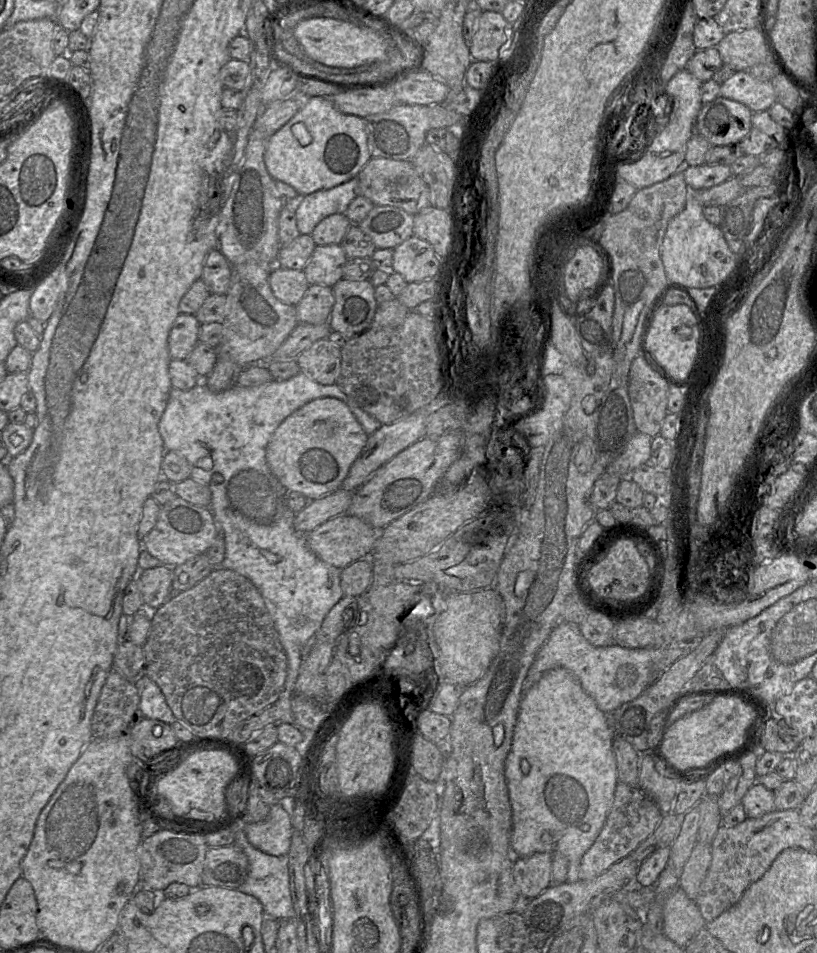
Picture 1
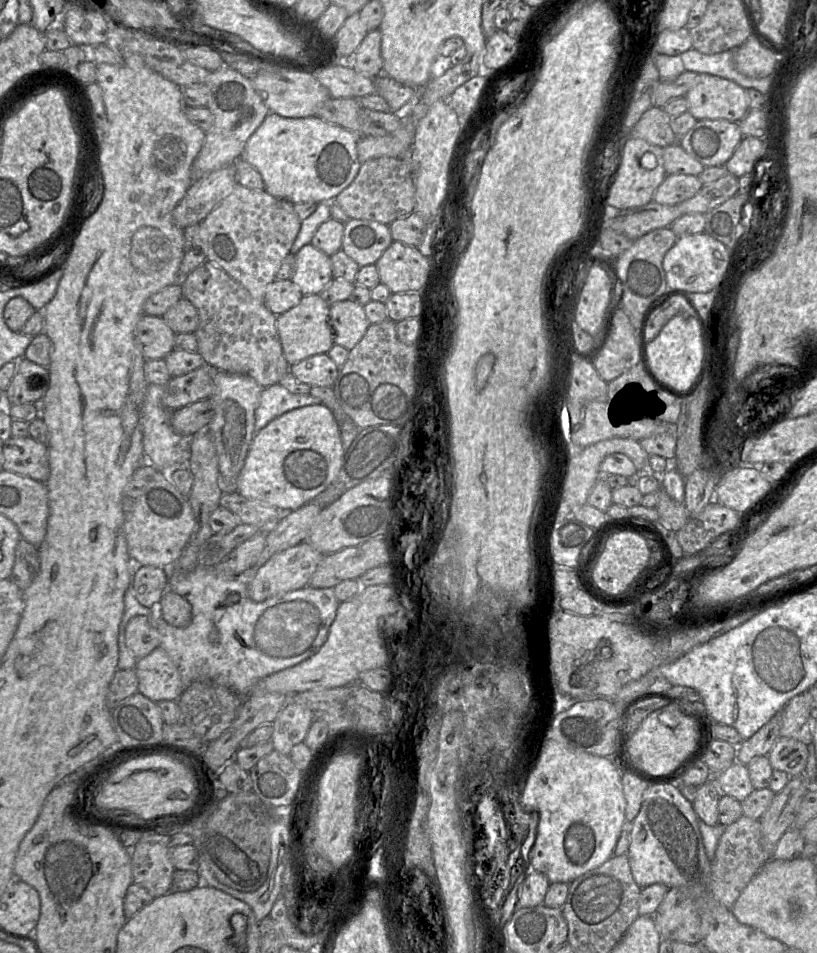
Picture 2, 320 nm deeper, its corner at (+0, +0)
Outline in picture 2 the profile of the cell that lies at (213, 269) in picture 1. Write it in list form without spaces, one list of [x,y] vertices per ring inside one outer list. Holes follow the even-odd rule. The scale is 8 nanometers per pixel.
[[[207,260],[181,279],[181,287],[183,298],[194,305],[199,315],[199,325],[195,331],[197,352],[205,364],[228,373],[250,376],[263,388],[279,383],[290,371],[276,327],[277,316],[266,307],[263,300],[253,298],[247,289],[223,269]]]

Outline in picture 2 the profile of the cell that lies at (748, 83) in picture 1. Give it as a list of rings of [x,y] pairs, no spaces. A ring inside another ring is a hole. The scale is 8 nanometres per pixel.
[[[699,73],[696,84],[685,95],[688,112],[697,120],[741,121],[749,111],[746,89],[737,83],[707,73]]]

